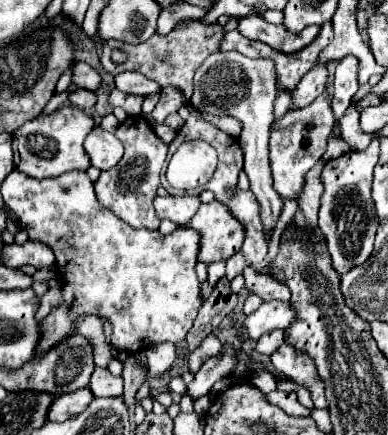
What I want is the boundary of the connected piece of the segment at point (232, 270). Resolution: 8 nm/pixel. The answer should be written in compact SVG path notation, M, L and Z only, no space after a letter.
M237 252L235 256L231 256L231 260L227 260L227 278L229 280L233 280L237 274L241 274L243 272L243 268L245 268L247 264L243 264L243 254L241 252Z

